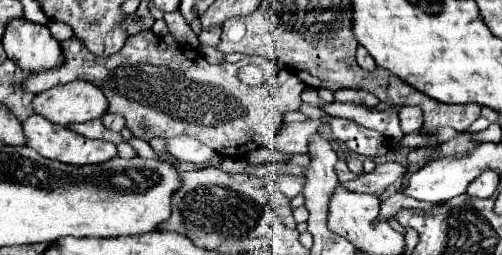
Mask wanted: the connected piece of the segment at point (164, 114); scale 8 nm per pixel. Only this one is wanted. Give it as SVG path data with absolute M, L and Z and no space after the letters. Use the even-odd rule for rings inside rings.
M151 30L129 36L125 40L125 46L109 56L109 58L97 58L93 56L85 44L81 44L81 40L77 40L77 36L65 40L61 44L63 52L65 52L65 64L61 64L59 68L53 70L45 70L39 74L29 74L25 80L25 90L39 94L43 90L49 90L57 84L67 84L73 80L85 80L91 82L95 86L99 86L103 90L103 94L109 100L109 110L113 114L121 114L127 120L127 128L133 130L133 134L141 140L151 140L155 136L159 138L173 138L179 134L187 134L197 138L199 142L207 144L211 150L215 150L221 156L227 158L241 158L247 156L249 150L255 150L259 146L267 146L267 148L275 148L277 146L277 136L285 124L285 114L299 110L301 108L301 90L305 84L301 84L301 80L297 76L291 76L287 84L281 84L277 80L277 66L261 56L247 56L243 60L239 60L237 64L215 64L211 66L197 50L189 50L189 48L171 48L163 42L163 38L159 38L157 34L153 34ZM245 64L259 64L265 72L267 82L259 88L251 88L245 86L243 82L237 80L237 70Z

